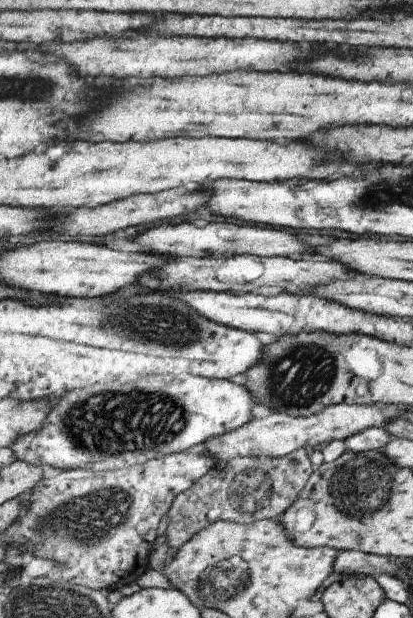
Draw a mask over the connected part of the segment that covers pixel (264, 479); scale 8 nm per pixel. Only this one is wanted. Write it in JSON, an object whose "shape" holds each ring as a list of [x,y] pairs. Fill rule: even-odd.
{"shape":[[[299,448],[277,459],[237,456],[228,462],[215,463],[207,474],[177,494],[168,512],[170,521],[165,530],[170,545],[168,555],[175,554],[194,533],[217,520],[248,524],[277,519],[297,497],[313,471],[308,455],[309,450]]]}

